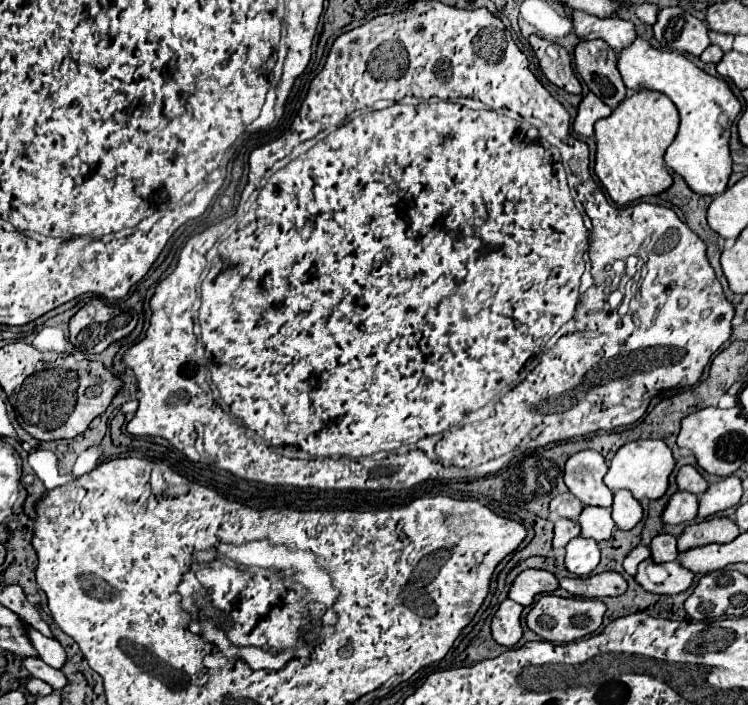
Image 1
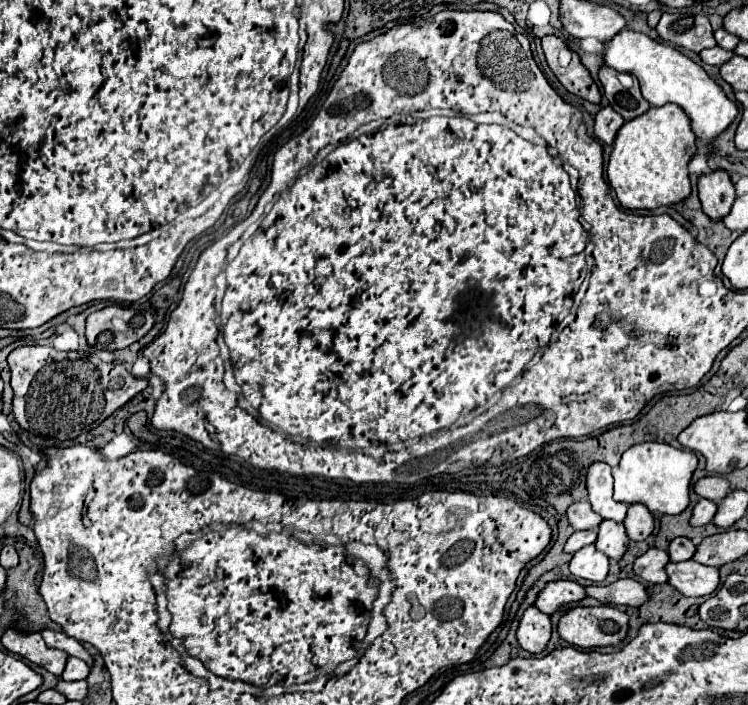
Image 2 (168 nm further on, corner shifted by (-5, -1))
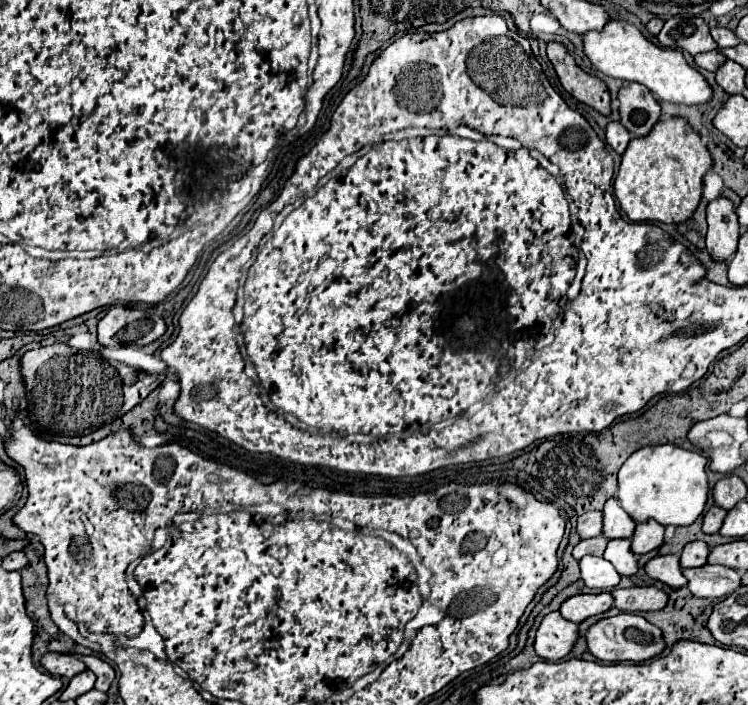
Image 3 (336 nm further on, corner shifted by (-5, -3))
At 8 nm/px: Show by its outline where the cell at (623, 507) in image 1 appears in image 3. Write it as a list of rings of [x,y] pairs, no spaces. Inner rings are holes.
[[[648,521],[648,523],[638,523],[634,539],[632,539],[632,551],[636,555],[650,553],[664,543],[664,527],[660,523]]]

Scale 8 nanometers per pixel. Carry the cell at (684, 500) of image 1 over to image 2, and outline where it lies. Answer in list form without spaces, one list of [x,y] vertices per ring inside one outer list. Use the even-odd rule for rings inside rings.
[[[698,499],[696,507],[692,509],[692,517],[690,517],[690,525],[706,525],[712,521],[716,513],[716,503],[708,501],[708,499]]]

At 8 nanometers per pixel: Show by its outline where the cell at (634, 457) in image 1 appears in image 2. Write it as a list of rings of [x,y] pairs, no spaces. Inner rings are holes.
[[[638,443],[624,451],[614,475],[614,499],[622,503],[644,503],[652,513],[678,515],[688,507],[688,489],[698,457],[688,449],[674,449],[668,443]]]

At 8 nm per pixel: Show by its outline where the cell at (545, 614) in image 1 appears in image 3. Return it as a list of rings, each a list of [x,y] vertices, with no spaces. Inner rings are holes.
[[[620,613],[616,617],[598,621],[596,625],[592,625],[588,629],[586,639],[588,639],[588,649],[594,657],[598,657],[600,661],[612,661],[612,663],[616,663],[616,661],[644,663],[646,659],[660,655],[668,647],[662,631],[636,613]]]

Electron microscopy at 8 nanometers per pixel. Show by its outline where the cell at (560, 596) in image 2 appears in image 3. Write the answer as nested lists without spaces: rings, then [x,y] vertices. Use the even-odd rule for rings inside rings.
[[[598,593],[598,595],[574,595],[568,601],[562,603],[562,617],[566,615],[568,621],[582,623],[592,615],[606,613],[614,605],[614,599],[610,593]]]

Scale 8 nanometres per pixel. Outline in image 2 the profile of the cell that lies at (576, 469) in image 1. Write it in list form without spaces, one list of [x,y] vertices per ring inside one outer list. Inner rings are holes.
[[[594,461],[588,467],[586,491],[588,491],[588,501],[590,501],[592,509],[602,519],[612,519],[612,521],[618,521],[618,523],[624,521],[628,505],[622,505],[622,503],[614,501],[614,497],[612,497],[610,465],[606,465],[602,461]]]

